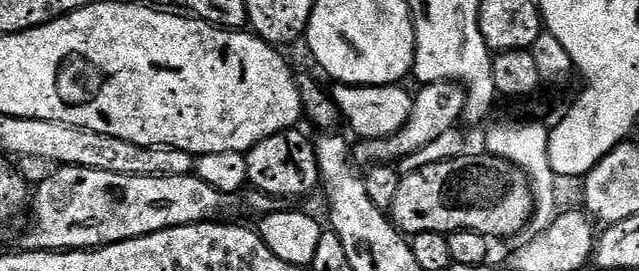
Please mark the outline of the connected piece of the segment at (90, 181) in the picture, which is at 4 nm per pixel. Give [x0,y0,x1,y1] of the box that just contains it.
[22,165,276,251]

